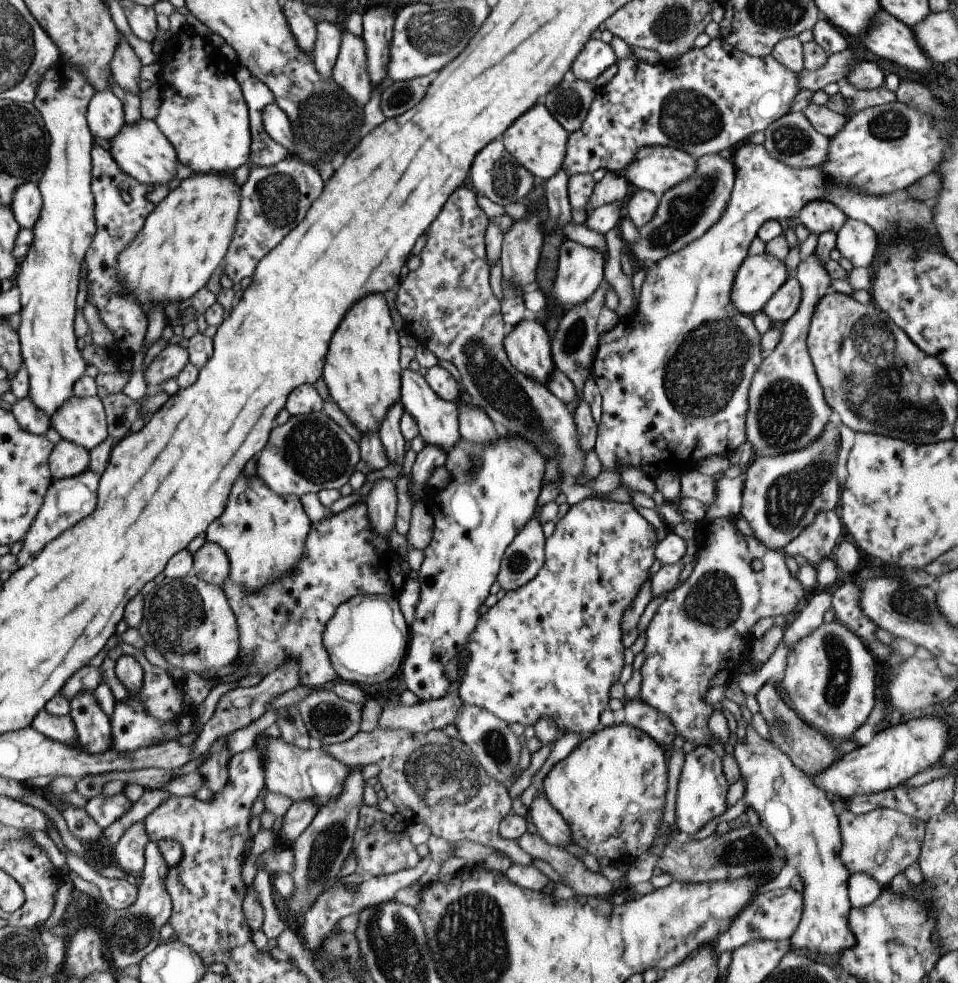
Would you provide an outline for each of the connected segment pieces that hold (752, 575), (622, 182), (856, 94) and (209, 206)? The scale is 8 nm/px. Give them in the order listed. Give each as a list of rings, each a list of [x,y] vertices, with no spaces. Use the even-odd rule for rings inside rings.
[[[836,510],[818,512],[812,522],[788,542],[780,553],[763,546],[755,537],[741,534],[731,518],[703,518],[698,526],[704,527],[707,532],[703,536],[703,542],[707,542],[707,546],[703,547],[699,543],[691,573],[661,602],[644,630],[646,639],[642,652],[645,659],[639,670],[641,680],[638,698],[656,711],[666,714],[685,741],[711,746],[710,742],[716,736],[707,729],[707,719],[717,706],[703,701],[703,695],[710,688],[709,679],[720,670],[732,671],[746,659],[749,660],[747,654],[753,640],[751,626],[757,620],[779,614],[791,618],[806,598],[802,584],[785,567],[784,554],[792,557],[795,554],[801,555],[809,565],[816,568],[824,558],[832,558],[843,528]],[[753,560],[761,562],[761,570],[753,571],[750,565]]]
[[[606,171],[603,177],[594,183],[589,197],[587,213],[603,204],[615,202],[621,205],[621,200],[627,196],[628,182],[622,174]]]
[[[845,80],[839,81],[837,85],[839,94],[847,100],[849,108],[851,108],[851,114],[896,100],[894,93],[889,92],[883,87],[859,90],[853,88],[853,86],[845,82]]]
[[[191,173],[187,178],[182,179],[178,183],[174,183],[169,187],[167,195],[154,206],[154,209],[145,217],[141,230],[137,233],[137,236],[130,242],[129,245],[122,250],[116,258],[116,269],[118,279],[122,282],[122,285],[136,296],[138,303],[142,306],[142,309],[147,313],[147,306],[144,304],[151,304],[151,302],[159,302],[163,310],[162,304],[169,300],[171,302],[178,301],[181,304],[188,299],[194,292],[197,292],[207,279],[220,268],[220,264],[223,255],[226,253],[229,241],[234,233],[236,225],[237,213],[240,203],[240,190],[235,181],[233,180],[233,174],[221,174],[221,173]]]

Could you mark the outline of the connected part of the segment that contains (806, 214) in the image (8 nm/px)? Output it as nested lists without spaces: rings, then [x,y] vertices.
[[[812,200],[801,207],[797,221],[809,232],[821,234],[836,233],[848,218],[833,203],[826,200]]]

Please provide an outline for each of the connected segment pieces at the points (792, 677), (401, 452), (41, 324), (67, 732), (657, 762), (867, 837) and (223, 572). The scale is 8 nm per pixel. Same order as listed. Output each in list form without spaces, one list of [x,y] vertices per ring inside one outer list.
[[[834,618],[831,622],[822,622],[815,630],[807,634],[807,636],[800,638],[797,642],[792,644],[790,651],[787,653],[783,674],[781,674],[779,679],[781,690],[783,690],[783,694],[786,694],[787,700],[789,700],[789,706],[796,712],[800,720],[807,723],[810,727],[813,727],[815,730],[818,730],[822,735],[833,740],[833,742],[839,742],[839,740],[843,740],[843,738],[847,740],[849,736],[853,734],[853,731],[865,722],[865,718],[867,718],[873,706],[873,702],[875,702],[875,670],[873,668],[875,668],[875,663],[869,648],[863,644],[862,640],[856,634],[853,634],[853,631],[850,631]]]
[[[400,402],[393,403],[388,408],[377,432],[388,463],[400,464],[401,466],[403,466],[403,457],[406,453],[405,440],[399,428],[399,419],[403,411]]]
[[[58,56],[42,74],[31,102],[47,129],[50,145],[44,171],[37,180],[42,198],[40,213],[31,228],[29,250],[18,263],[13,286],[20,296],[20,323],[16,333],[28,376],[27,397],[49,418],[72,395],[73,383],[87,365],[78,349],[73,318],[79,266],[96,231],[90,191],[90,150],[94,143],[86,123],[86,108],[94,92],[80,66]]]
[[[43,708],[35,715],[35,718],[30,722],[30,726],[45,738],[70,747],[76,746],[77,733],[68,714],[55,716],[49,714]]]
[[[627,724],[600,728],[585,740],[580,739],[575,748],[550,769],[542,783],[542,792],[551,808],[563,817],[570,828],[571,844],[580,846],[602,863],[614,861],[623,866],[647,854],[662,822],[667,755],[667,750],[646,732]]]
[[[875,809],[862,815],[854,815],[851,811],[845,810],[839,814],[838,823],[841,843],[840,859],[849,874],[868,874],[879,886],[885,888],[895,874],[901,874],[910,864],[918,861],[924,830],[923,821],[913,820],[910,816],[893,809]]]
[[[205,541],[192,554],[192,570],[198,579],[215,586],[223,586],[223,580],[229,574],[229,561],[225,551],[218,544]]]

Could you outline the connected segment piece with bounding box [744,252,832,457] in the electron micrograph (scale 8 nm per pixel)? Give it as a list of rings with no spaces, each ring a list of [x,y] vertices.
[[[814,252],[797,265],[794,277],[800,286],[797,310],[779,326],[779,342],[760,360],[748,390],[744,433],[753,452],[757,452],[759,457],[776,457],[805,448],[820,436],[832,412],[824,401],[820,382],[806,349],[813,309],[827,293],[831,278]]]

